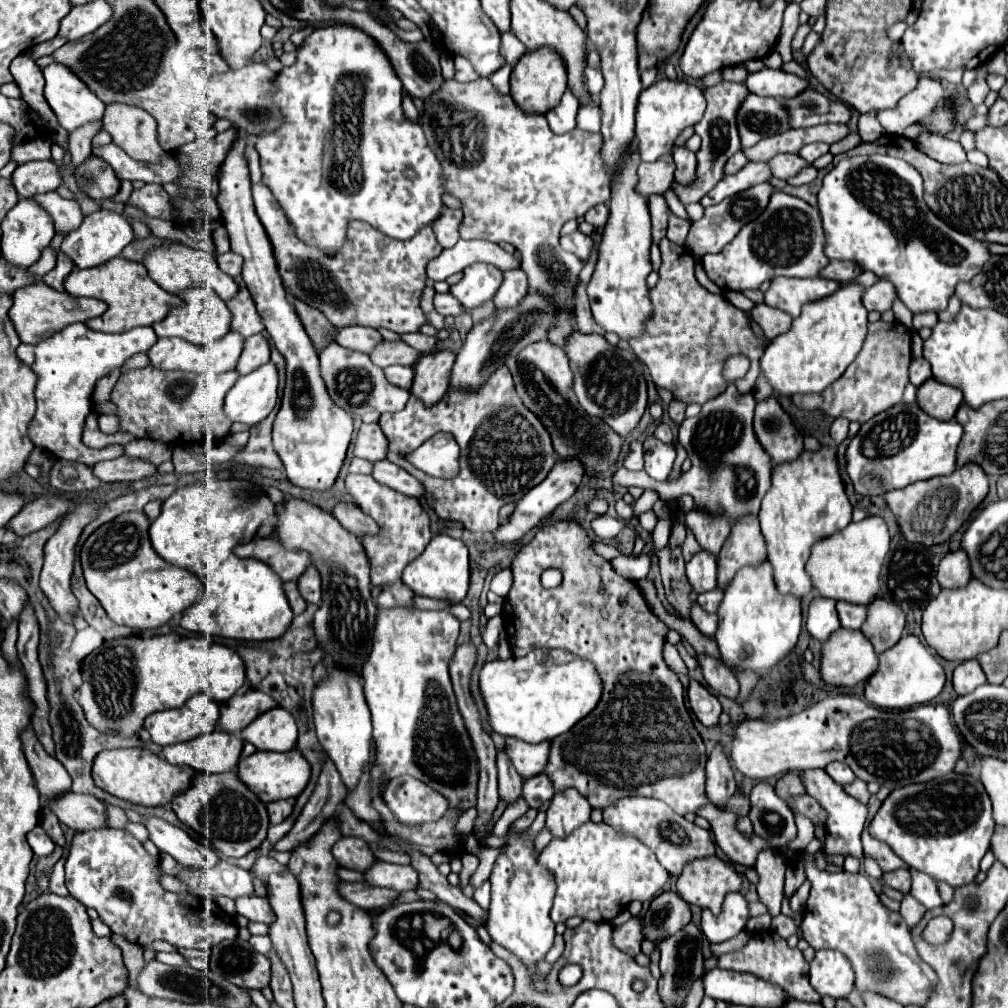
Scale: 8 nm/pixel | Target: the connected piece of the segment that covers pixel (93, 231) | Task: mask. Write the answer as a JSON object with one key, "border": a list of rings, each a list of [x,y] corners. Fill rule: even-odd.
{"border":[[[98,210],[90,216],[86,216],[84,222],[80,224],[80,228],[76,228],[74,232],[70,232],[64,238],[62,252],[74,260],[76,268],[94,268],[94,266],[108,262],[110,258],[120,256],[120,252],[124,250],[124,246],[128,246],[132,242],[132,238],[134,238],[132,226],[122,214],[112,212],[112,210]]]}

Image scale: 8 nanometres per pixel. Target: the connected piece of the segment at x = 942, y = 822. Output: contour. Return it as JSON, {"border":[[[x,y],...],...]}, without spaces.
{"border":[[[946,774],[930,784],[914,784],[890,792],[868,830],[874,838],[886,842],[910,868],[958,888],[976,878],[980,860],[990,848],[994,834],[992,804],[980,778]]]}

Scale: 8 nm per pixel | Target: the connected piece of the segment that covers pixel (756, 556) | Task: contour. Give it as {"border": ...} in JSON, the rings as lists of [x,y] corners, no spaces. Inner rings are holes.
{"border":[[[758,518],[742,520],[742,524],[738,524],[738,528],[732,528],[726,544],[722,546],[722,550],[718,554],[718,586],[722,590],[726,590],[740,568],[744,568],[744,566],[754,568],[754,566],[760,566],[764,560],[766,560],[766,546],[764,546],[764,540],[760,534]]]}

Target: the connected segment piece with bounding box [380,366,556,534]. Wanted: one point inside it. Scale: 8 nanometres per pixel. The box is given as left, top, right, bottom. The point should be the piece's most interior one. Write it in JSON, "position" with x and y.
{"position":[504,451]}

